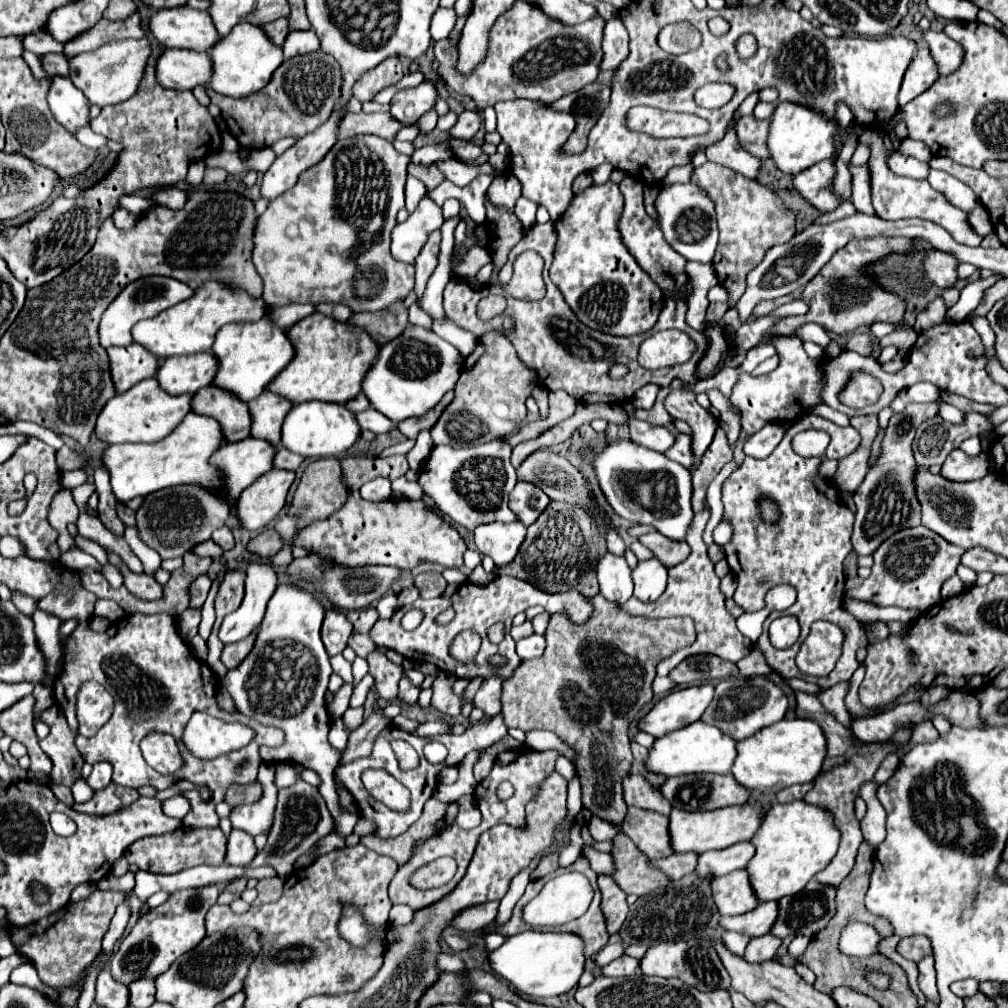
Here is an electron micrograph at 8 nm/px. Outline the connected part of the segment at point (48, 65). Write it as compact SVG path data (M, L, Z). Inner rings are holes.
M48 53L42 57L48 75L68 75L68 61L60 53Z

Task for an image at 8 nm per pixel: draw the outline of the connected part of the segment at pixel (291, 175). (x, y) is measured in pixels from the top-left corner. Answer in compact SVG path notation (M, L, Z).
M342 111L332 113L332 117L330 117L324 125L320 125L316 131L300 137L290 149L286 149L280 157L276 157L276 161L272 163L272 167L264 173L262 187L260 187L260 197L262 197L262 199L272 201L272 199L276 199L278 195L282 195L284 191L288 191L288 189L298 181L298 175L300 175L302 171L306 171L308 167L316 165L316 163L332 149L332 145L336 143L336 119L340 119L340 115L342 115Z

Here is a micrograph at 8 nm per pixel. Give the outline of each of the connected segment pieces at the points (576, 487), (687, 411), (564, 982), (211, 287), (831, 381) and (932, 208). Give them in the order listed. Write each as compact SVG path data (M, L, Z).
M540 449L528 455L516 469L518 481L530 481L540 487L552 501L580 503L588 513L594 509L592 499L584 487L582 473L564 457L550 449Z
M678 389L666 397L666 411L672 417L678 417L690 425L692 455L694 455L694 461L698 461L704 455L704 451L708 449L708 445L712 443L718 421L710 415L710 411L706 411L704 407L698 405L698 401L692 393L686 393L682 389Z
M524 931L512 935L504 941L502 947L488 953L492 971L510 983L520 995L528 997L554 997L568 993L578 985L578 979L584 971L584 951L580 937L572 933L556 931Z
M206 283L192 295L192 299L186 299L184 303L178 303L160 315L140 321L132 327L132 339L134 343L140 343L146 351L156 355L156 359L164 361L172 355L190 355L190 353L202 353L210 351L214 337L218 329L226 323L252 323L262 319L266 313L266 303L262 299L252 299L244 291L236 291L230 287L220 287L220 283Z
M844 351L840 353L836 359L830 359L826 365L824 365L824 377L826 377L826 389L822 393L824 397L824 403L836 411L842 411L846 413L848 417L854 417L854 415L870 415L870 413L878 413L884 409L884 403L874 403L870 407L864 407L864 409L848 409L846 405L840 403L838 395L842 393L844 385L848 385L850 377L852 377L852 367L854 371L872 371L872 363L870 363L870 357L862 357L854 351Z
M864 129L860 133L860 143L868 145L872 151L868 167L870 167L872 205L876 209L876 215L880 215L882 219L906 219L906 217L928 219L928 221L934 221L934 223L942 225L944 229L948 229L958 243L964 243L964 245L978 245L980 243L980 237L974 233L967 222L967 213L954 207L943 194L930 187L927 179L915 180L892 173L892 169L888 167L888 159L892 155L892 151L884 145L882 133L878 133L876 129Z

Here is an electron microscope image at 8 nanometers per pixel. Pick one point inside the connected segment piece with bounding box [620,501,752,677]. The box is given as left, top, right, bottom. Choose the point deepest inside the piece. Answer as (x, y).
(693, 590)

